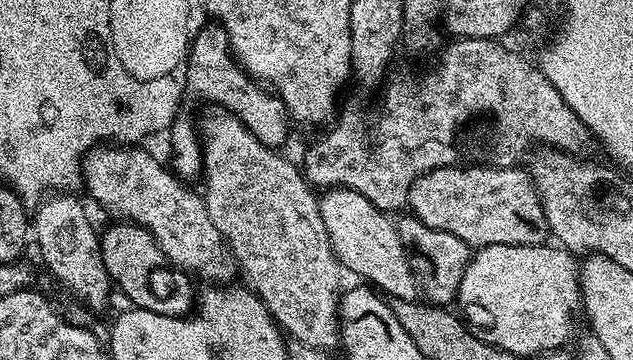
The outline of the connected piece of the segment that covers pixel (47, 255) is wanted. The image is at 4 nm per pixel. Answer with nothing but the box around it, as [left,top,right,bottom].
[30,195,114,309]

